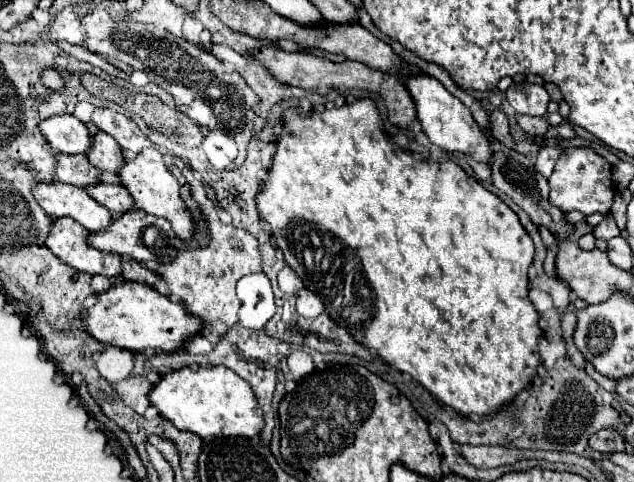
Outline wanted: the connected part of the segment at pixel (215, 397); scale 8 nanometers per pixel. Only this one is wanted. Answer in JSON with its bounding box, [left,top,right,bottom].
[149,365,263,437]

